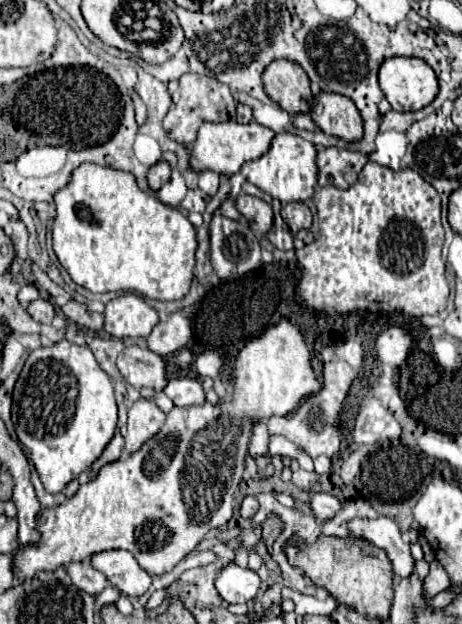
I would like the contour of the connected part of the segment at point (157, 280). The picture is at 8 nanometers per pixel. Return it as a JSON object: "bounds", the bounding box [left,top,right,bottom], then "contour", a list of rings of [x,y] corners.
{"bounds":[53,164,197,319],"contour":[[[83,164],[73,172],[71,182],[59,190],[55,194],[55,206],[57,206],[57,216],[53,222],[53,250],[61,262],[61,266],[69,272],[69,276],[73,278],[75,284],[91,290],[91,292],[135,292],[141,294],[144,300],[157,311],[159,318],[166,319],[174,311],[169,310],[167,302],[181,300],[187,292],[189,286],[193,282],[193,268],[195,268],[195,250],[197,250],[197,238],[195,238],[195,228],[193,224],[187,220],[187,216],[183,216],[179,210],[161,204],[155,196],[145,194],[137,188],[133,176],[129,176],[127,172],[117,172],[111,168],[101,168],[97,164]]]}

